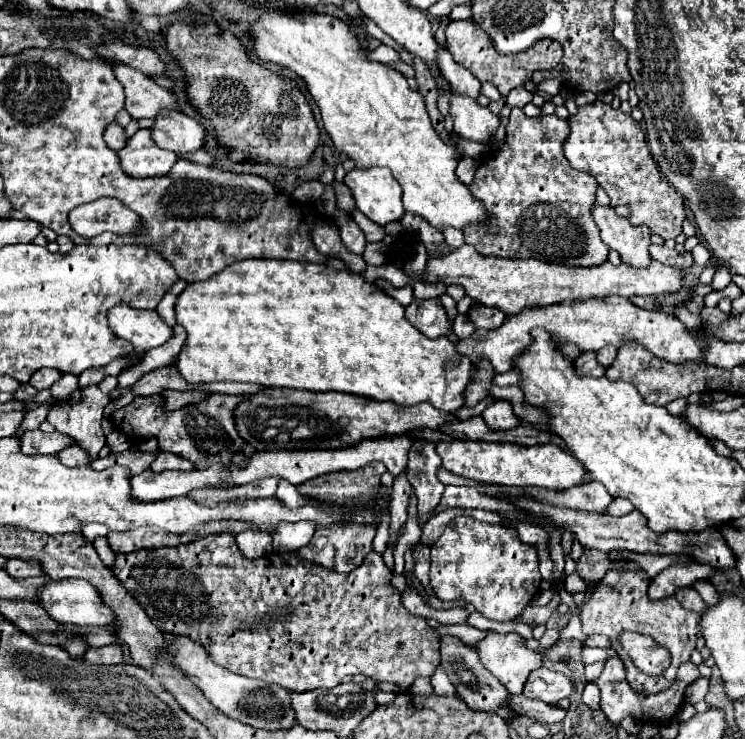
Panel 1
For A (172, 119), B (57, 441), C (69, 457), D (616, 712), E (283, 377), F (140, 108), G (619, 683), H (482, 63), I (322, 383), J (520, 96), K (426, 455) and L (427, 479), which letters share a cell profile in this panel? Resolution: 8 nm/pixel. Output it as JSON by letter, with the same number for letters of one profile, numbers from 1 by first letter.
{"A":1,"B":2,"C":3,"D":4,"E":5,"F":6,"G":4,"H":7,"I":5,"J":8,"K":9,"L":9}

